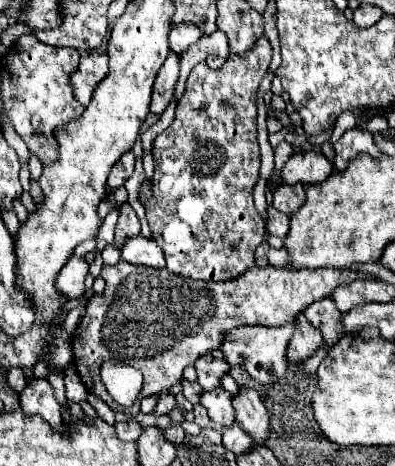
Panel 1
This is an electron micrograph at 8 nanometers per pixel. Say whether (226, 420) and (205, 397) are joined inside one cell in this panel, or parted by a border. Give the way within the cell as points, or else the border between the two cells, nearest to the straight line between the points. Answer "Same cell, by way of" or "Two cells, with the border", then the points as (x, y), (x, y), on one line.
Same cell, by way of (227, 414)

